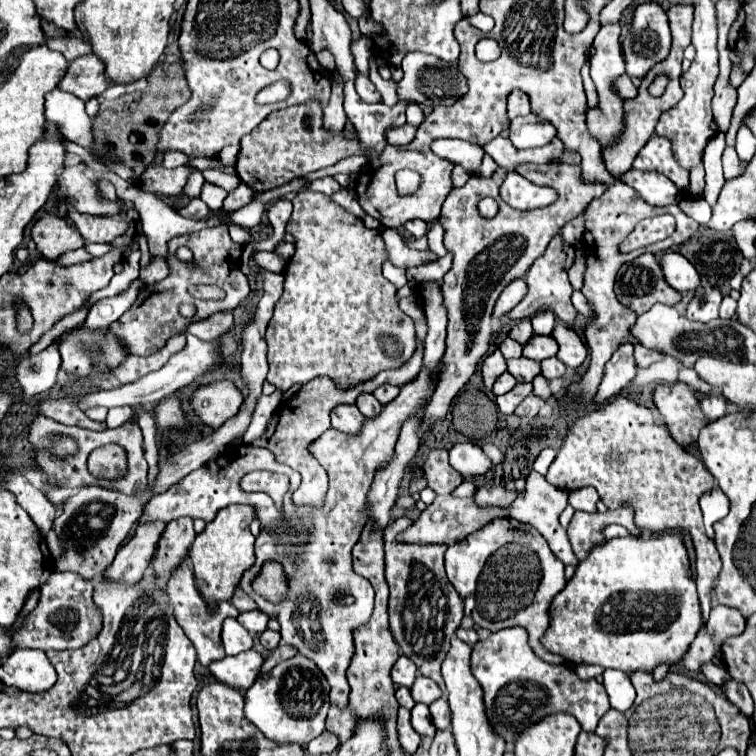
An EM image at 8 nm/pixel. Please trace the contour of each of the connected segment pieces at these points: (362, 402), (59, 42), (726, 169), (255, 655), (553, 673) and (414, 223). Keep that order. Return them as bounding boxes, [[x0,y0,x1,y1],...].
[[357,394,383,418],[45,34,91,62],[723,148,745,180],[209,650,265,690],[471,628,611,750],[405,220,429,238]]

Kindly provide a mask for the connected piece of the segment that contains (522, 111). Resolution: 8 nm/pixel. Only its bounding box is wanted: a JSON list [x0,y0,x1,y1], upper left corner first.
[507,90,531,120]

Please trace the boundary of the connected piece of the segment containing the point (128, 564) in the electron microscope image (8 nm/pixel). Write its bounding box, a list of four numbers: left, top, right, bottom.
[107,522,165,584]

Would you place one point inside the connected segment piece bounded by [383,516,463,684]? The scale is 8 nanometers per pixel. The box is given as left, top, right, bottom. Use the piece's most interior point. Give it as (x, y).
(425, 611)

